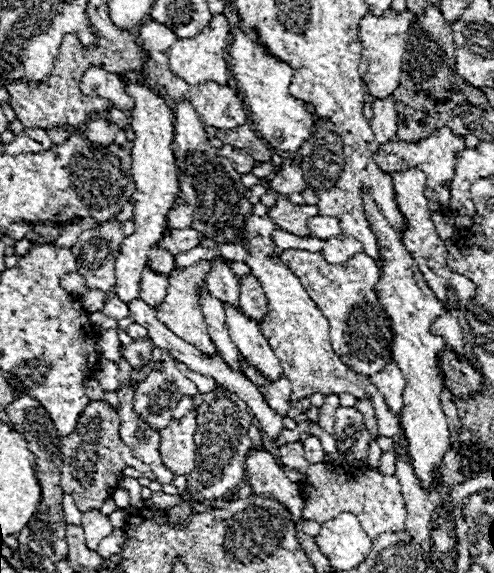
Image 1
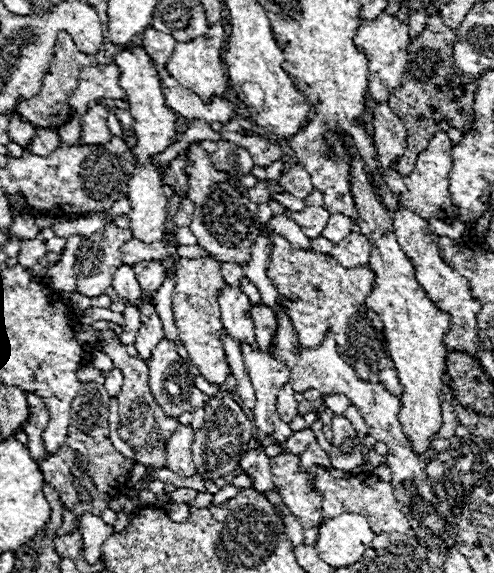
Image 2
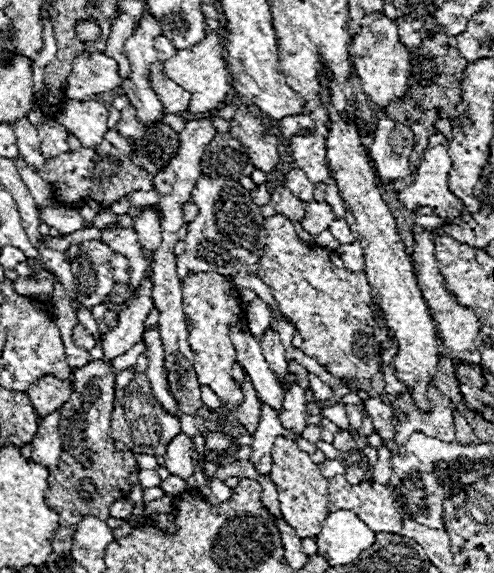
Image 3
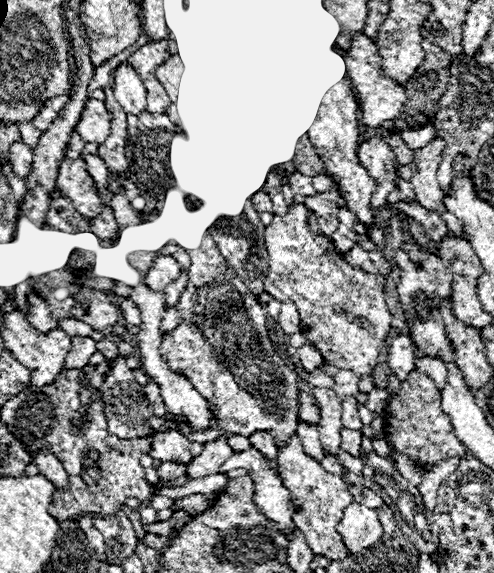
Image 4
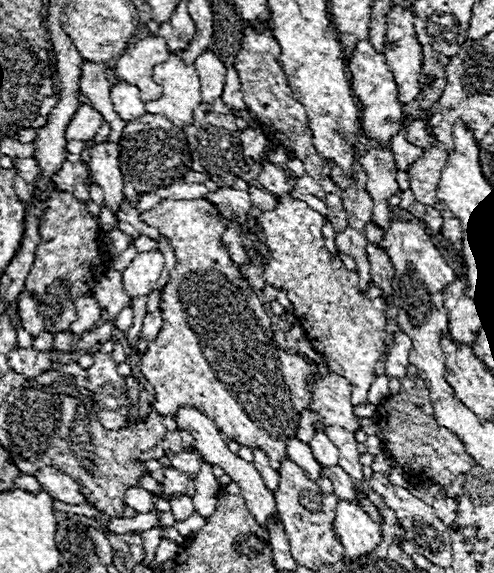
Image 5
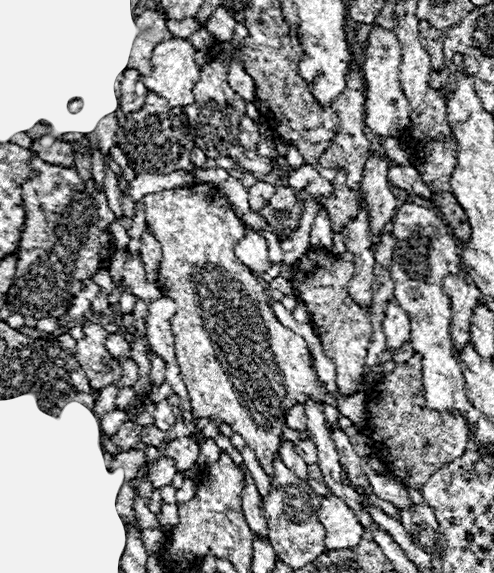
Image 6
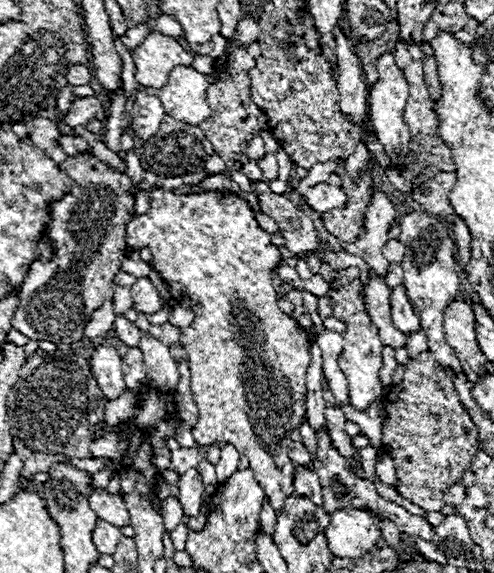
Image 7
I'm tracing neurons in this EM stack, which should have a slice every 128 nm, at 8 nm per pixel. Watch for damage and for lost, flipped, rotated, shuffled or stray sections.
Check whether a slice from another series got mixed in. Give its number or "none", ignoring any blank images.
none

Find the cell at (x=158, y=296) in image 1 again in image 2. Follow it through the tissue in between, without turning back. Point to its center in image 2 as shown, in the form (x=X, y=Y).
(x=152, y=329)

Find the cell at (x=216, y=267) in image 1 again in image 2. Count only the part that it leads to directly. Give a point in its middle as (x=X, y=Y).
(x=235, y=306)

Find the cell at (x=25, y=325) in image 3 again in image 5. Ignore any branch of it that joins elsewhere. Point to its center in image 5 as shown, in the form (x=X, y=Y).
(x=31, y=364)

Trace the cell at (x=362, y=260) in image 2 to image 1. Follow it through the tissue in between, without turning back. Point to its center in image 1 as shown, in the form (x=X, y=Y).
(x=339, y=250)

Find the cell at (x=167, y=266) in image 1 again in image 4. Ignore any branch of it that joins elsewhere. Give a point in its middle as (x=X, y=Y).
(x=101, y=483)

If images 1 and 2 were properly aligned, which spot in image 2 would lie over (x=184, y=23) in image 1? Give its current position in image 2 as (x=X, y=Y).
(x=184, y=23)

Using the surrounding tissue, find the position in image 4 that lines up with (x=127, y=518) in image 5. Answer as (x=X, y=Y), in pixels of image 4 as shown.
(x=118, y=515)

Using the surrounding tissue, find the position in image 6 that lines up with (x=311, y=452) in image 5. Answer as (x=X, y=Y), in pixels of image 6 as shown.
(x=295, y=435)

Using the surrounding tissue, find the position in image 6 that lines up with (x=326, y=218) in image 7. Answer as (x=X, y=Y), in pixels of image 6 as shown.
(x=316, y=210)

